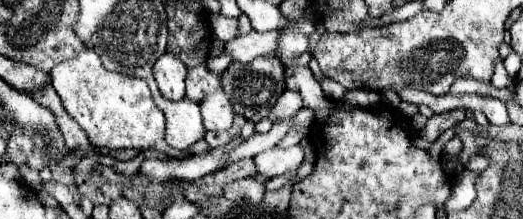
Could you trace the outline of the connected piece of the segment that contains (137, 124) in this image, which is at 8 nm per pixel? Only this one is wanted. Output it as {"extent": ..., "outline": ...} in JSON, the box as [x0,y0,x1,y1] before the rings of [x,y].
{"extent":[52,49,190,159],"outline":[[[84,49],[82,53],[78,53],[78,57],[54,67],[52,87],[60,95],[68,115],[86,131],[94,147],[108,151],[156,149],[176,159],[190,155],[190,151],[178,151],[166,143],[162,121],[164,115],[152,101],[146,81],[106,71],[106,67],[94,51]]]}

